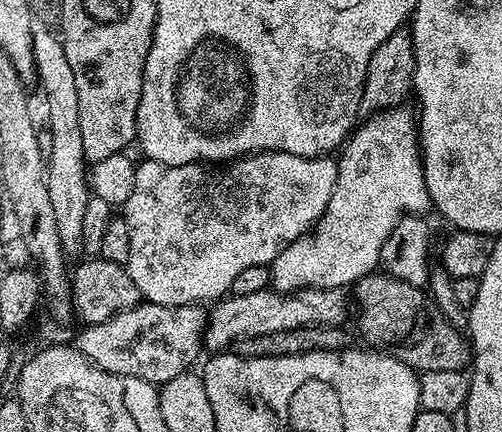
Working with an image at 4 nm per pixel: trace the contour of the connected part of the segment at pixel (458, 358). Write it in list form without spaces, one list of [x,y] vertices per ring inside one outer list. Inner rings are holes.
[[[374,272],[355,283],[355,314],[357,310],[357,326],[366,338],[368,345],[380,348],[401,362],[408,362],[418,372],[455,372],[464,371],[473,357],[473,347],[466,335],[452,322],[445,318],[432,297],[422,287],[412,286],[403,280],[394,278],[392,274]]]

